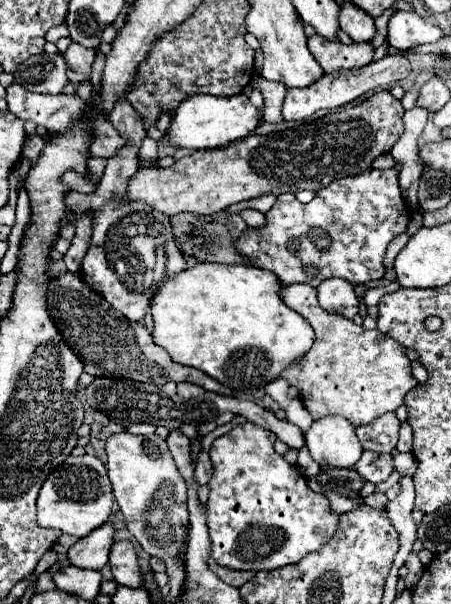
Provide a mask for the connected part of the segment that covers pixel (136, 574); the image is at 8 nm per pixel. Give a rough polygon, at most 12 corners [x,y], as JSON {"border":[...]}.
{"border":[[128,541],[110,549],[118,585],[142,587],[138,557]]}

